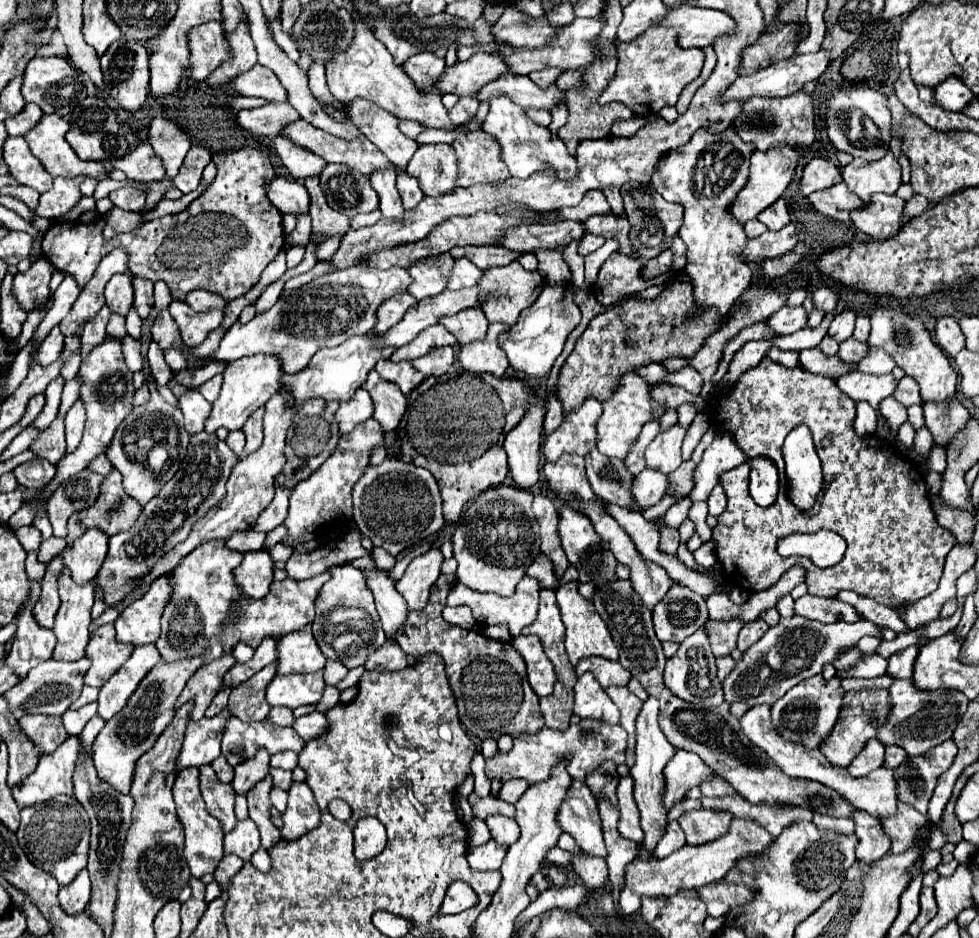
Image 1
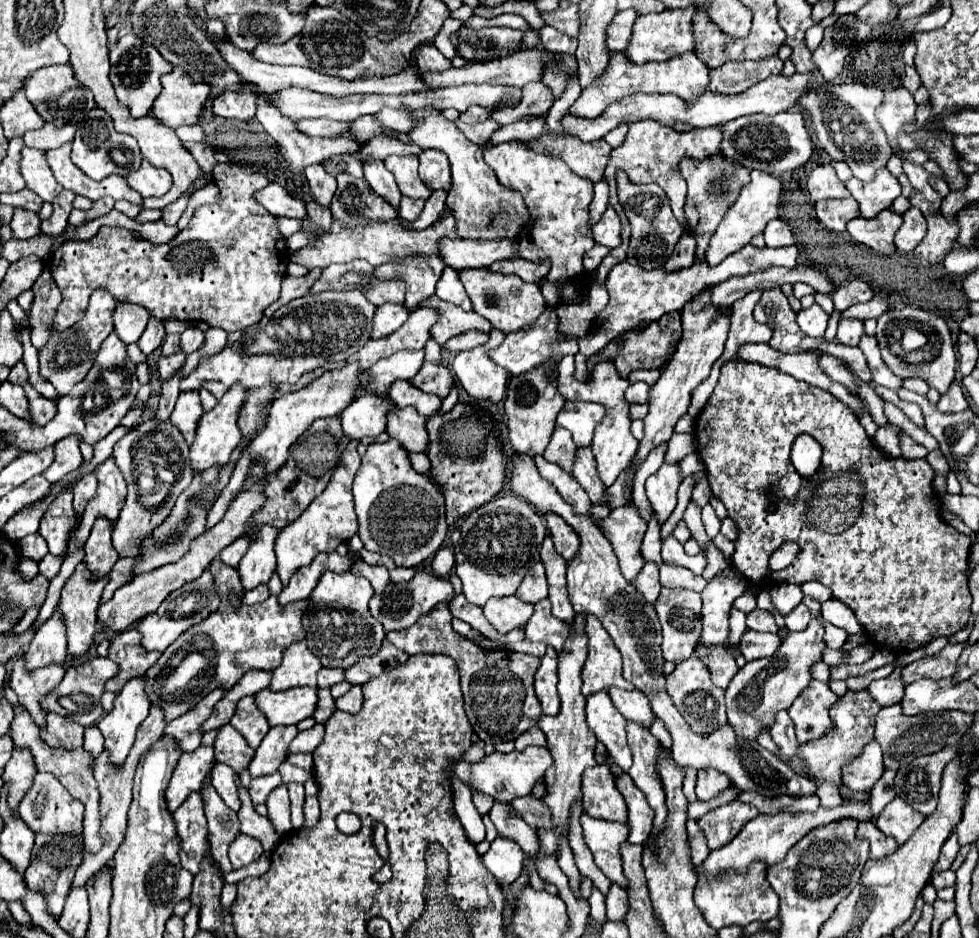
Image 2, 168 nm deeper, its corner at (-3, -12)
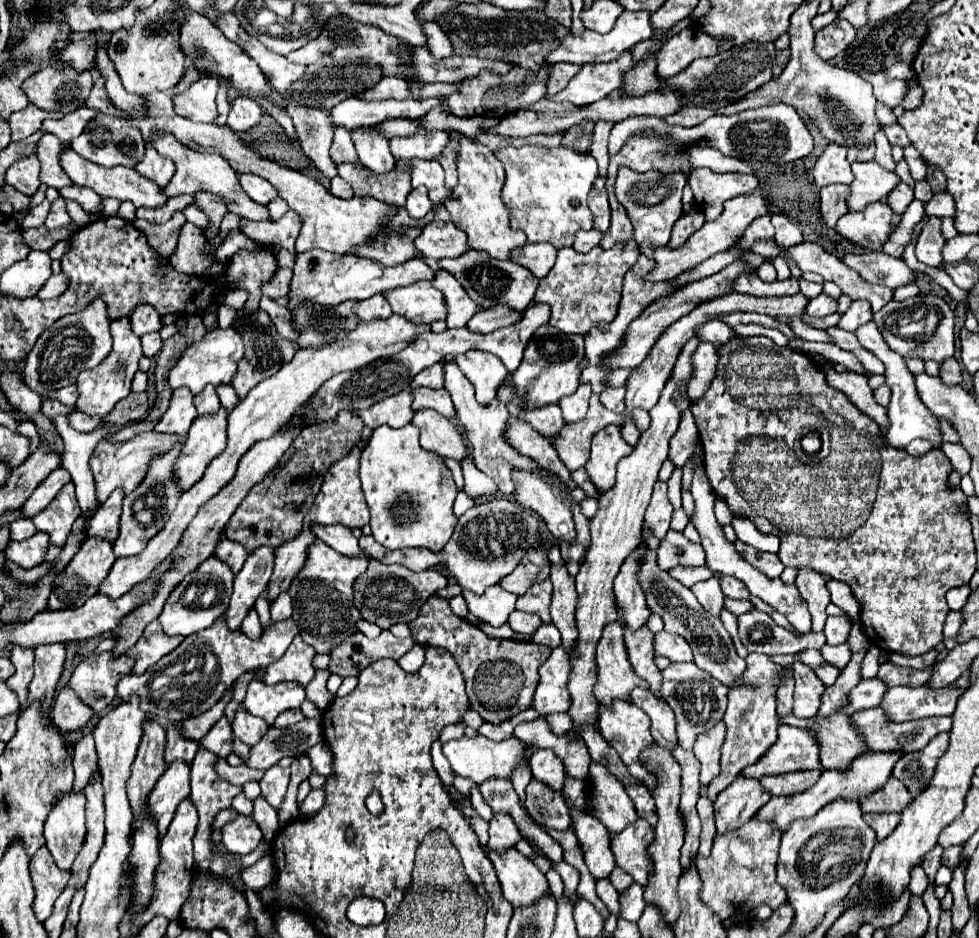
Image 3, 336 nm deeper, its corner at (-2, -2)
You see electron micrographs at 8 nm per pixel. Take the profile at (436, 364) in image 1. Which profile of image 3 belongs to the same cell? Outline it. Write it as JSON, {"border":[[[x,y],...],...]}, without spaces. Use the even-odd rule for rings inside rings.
{"border":[[[435,363],[423,373],[415,375],[411,381],[411,387],[431,387],[431,389],[441,389],[443,387],[443,363]]]}

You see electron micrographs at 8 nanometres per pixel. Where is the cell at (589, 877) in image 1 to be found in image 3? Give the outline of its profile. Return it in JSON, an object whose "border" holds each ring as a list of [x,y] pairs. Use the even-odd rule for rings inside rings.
{"border":[[[631,885],[625,891],[619,893],[619,917],[627,921],[637,921],[639,913],[643,913],[643,887],[641,885]]]}

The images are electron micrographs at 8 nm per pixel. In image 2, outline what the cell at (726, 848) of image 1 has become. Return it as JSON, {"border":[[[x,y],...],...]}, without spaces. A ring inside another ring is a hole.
{"border":[[[846,799],[838,805],[838,807],[832,807],[832,809],[824,809],[824,807],[818,807],[814,813],[776,813],[776,815],[758,815],[756,819],[748,821],[742,831],[728,843],[724,845],[722,849],[716,849],[708,855],[708,859],[696,867],[696,871],[700,873],[702,871],[710,871],[712,875],[718,875],[730,867],[738,869],[740,873],[748,869],[750,863],[762,859],[766,861],[768,865],[774,865],[774,863],[780,863],[786,853],[790,851],[792,845],[796,845],[808,831],[816,829],[816,827],[822,827],[822,825],[828,825],[832,821],[838,821],[838,819],[846,819],[846,817],[852,817],[852,819],[858,819],[858,821],[872,821],[872,809],[870,809],[870,801],[868,803],[848,803]]]}

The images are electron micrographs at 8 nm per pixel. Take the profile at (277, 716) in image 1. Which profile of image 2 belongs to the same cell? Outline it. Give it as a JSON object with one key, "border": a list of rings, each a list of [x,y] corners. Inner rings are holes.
{"border":[[[296,725],[270,727],[270,731],[262,739],[260,747],[256,749],[256,755],[254,755],[252,763],[248,765],[250,775],[252,777],[260,777],[260,775],[276,773],[280,763],[286,759],[288,745],[296,737],[296,733],[298,733]]]}

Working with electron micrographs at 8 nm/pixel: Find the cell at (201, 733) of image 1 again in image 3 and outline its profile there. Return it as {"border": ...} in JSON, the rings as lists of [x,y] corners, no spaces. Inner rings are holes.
{"border":[[[173,761],[149,795],[151,815],[157,819],[159,835],[167,831],[177,805],[191,793],[191,767],[185,761]]]}

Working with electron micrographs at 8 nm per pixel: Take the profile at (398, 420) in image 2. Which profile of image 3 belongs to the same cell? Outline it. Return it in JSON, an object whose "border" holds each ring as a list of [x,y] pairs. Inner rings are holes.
{"border":[[[419,409],[415,411],[411,423],[421,431],[421,447],[425,451],[433,451],[437,455],[451,457],[457,461],[461,461],[467,455],[459,431],[447,417],[439,415],[437,411]]]}

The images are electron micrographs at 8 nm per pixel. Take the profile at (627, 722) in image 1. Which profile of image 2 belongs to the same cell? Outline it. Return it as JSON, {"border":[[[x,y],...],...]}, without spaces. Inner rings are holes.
{"border":[[[628,721],[628,745],[634,755],[634,765],[628,775],[636,787],[646,795],[654,809],[654,831],[664,831],[664,787],[660,787],[660,775],[656,775],[656,759],[660,759],[660,743],[642,725]]]}

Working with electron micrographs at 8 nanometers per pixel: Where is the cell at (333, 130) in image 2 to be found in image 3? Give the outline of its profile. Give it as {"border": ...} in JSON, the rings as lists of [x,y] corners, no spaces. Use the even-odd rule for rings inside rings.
{"border":[[[345,99],[339,105],[335,105],[329,115],[333,119],[333,125],[343,125],[349,131],[359,127],[373,127],[379,125],[379,121],[387,119],[415,119],[423,117],[429,109],[437,107],[441,99],[425,99],[425,101],[379,101],[369,103],[361,99]]]}

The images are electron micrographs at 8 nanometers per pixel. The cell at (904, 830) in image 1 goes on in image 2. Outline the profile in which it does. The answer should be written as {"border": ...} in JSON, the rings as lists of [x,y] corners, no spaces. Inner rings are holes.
{"border":[[[896,797],[882,809],[882,813],[876,817],[874,823],[882,833],[894,837],[898,845],[902,845],[920,827],[922,821],[924,815],[920,815],[916,809],[912,809],[908,803]]]}

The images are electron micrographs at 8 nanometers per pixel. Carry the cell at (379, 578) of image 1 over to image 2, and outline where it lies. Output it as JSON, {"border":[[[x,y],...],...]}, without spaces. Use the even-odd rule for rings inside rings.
{"border":[[[360,559],[356,565],[352,565],[350,571],[356,573],[356,575],[366,577],[366,579],[374,585],[374,591],[376,591],[376,593],[382,593],[384,587],[388,585],[388,581],[390,581],[388,569],[386,569],[386,567],[380,567],[380,565],[368,565],[368,563],[364,563],[362,559]]]}

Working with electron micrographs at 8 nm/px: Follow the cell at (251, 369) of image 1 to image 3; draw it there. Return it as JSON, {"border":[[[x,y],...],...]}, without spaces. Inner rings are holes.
{"border":[[[221,405],[217,413],[197,415],[187,433],[181,457],[177,459],[179,487],[185,491],[197,483],[211,459],[215,459],[227,447],[227,409]]]}

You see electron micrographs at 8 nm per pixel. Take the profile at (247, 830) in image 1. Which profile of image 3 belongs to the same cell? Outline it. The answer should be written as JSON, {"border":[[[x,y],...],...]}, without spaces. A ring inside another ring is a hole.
{"border":[[[239,815],[235,821],[223,827],[223,845],[227,847],[227,851],[237,855],[251,853],[261,839],[263,833],[259,825],[253,821],[253,817],[247,815]]]}

